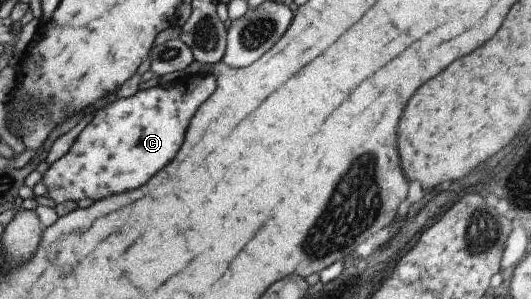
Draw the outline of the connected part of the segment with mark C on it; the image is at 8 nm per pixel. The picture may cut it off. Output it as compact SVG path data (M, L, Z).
M197 71L195 74L180 73L174 87L156 85L136 91L128 98L115 98L110 106L98 110L94 118L76 136L67 152L49 164L47 170L41 174L41 181L45 186L44 196L54 200L56 205L67 201L78 202L82 198L98 200L110 194L134 190L146 180L150 180L178 152L188 120L192 118L196 108L214 92L214 80L215 77L208 71Z

